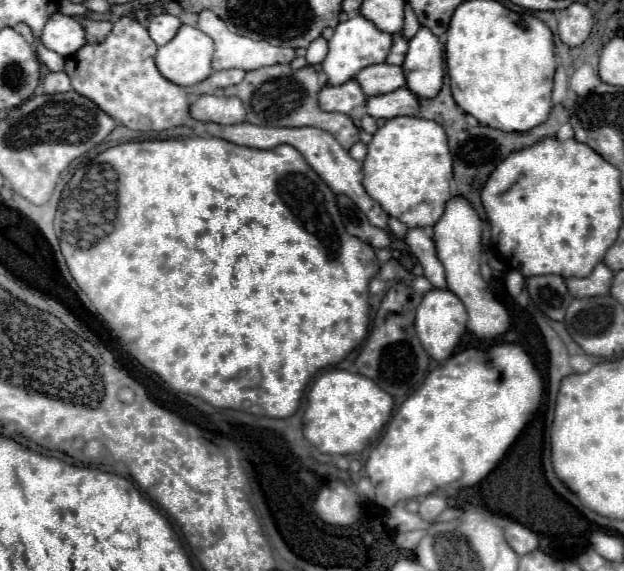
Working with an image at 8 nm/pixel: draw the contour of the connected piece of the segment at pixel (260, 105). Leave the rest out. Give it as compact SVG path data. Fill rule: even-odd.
M274 64L246 72L244 80L236 86L224 88L226 96L236 96L246 106L246 122L258 126L314 126L330 132L344 150L350 150L360 140L360 130L350 116L340 112L322 112L318 108L318 74L312 66L292 70L290 66Z

